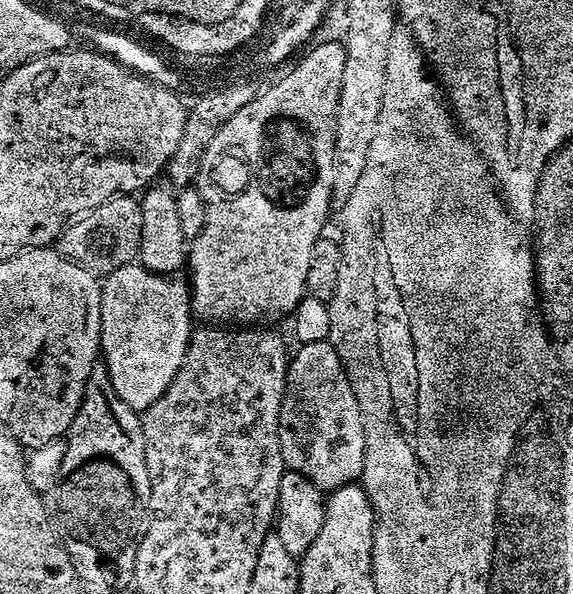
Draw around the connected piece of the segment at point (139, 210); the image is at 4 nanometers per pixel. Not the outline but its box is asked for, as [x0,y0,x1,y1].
[53,195,144,280]

